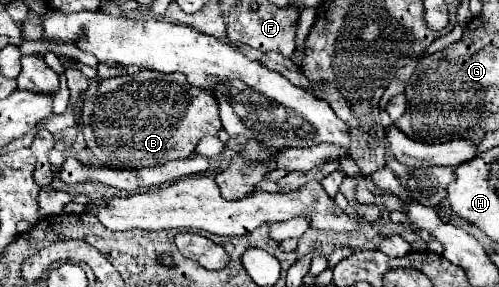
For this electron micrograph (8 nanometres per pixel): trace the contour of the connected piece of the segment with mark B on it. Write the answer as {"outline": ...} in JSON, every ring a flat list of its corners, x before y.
{"outline":[[137,70,125,78,107,78,97,94,83,102,81,126,87,148,109,168,145,168,165,164,189,156,203,136,219,136,221,120,217,118,217,102,203,90,191,90,183,74,157,74,153,70]]}

